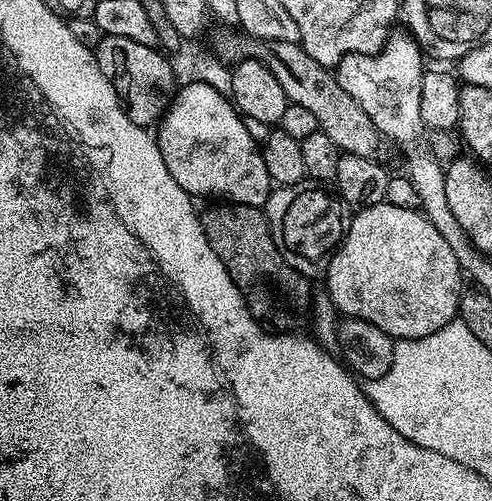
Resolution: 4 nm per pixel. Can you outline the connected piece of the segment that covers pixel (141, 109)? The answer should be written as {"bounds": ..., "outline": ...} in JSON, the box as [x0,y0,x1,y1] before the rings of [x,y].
{"bounds":[96,35,176,127],"outline":[[[105,35],[100,39],[96,56],[100,63],[100,71],[108,75],[128,119],[143,127],[157,126],[169,109],[176,92],[174,69],[166,58],[169,56],[155,47],[144,47],[144,43],[132,43],[132,39]]]}

